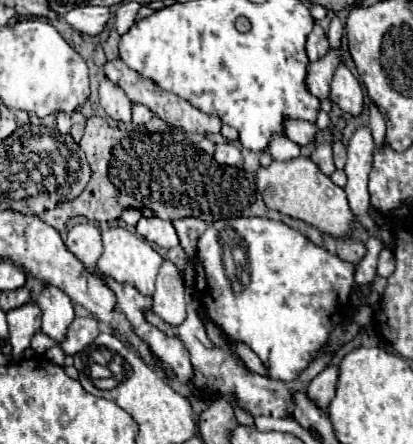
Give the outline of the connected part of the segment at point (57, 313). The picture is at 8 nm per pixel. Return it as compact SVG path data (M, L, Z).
M44 286L36 300L42 310L42 332L50 338L62 342L70 322L74 320L72 300L56 286Z

